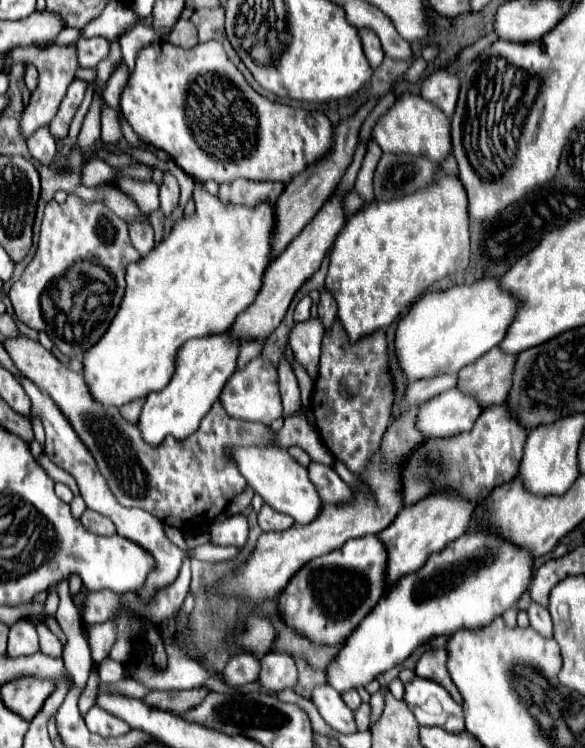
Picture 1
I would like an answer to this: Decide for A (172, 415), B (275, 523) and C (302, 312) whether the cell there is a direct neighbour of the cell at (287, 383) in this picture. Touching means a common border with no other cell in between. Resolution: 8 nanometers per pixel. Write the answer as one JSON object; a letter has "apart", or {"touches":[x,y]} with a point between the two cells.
{"A":"apart","B":"apart","C":"apart"}

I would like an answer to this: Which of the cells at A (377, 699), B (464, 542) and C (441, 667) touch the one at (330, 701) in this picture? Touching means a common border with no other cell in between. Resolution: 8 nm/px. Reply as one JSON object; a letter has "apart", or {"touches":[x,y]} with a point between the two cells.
{"A":"apart","B":{"touches":[333,688]},"C":"apart"}

